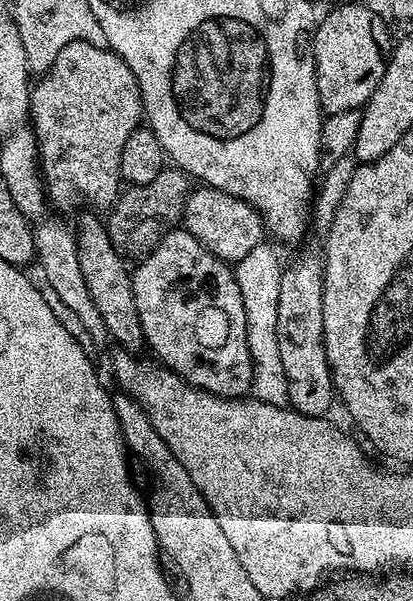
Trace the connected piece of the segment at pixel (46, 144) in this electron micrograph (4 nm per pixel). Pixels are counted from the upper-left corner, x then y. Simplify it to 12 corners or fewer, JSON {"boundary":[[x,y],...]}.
{"boundary":[[67,43],[29,94],[52,204],[112,206],[137,76]]}

